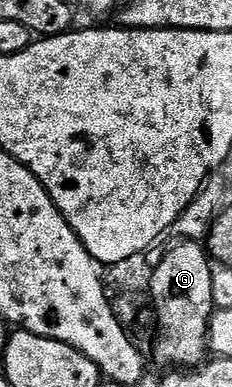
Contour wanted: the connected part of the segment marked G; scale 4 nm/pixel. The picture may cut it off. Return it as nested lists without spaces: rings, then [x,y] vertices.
[[[182,240],[174,243],[172,250],[164,253],[160,262],[154,263],[152,280],[149,287],[151,302],[155,305],[155,318],[159,321],[159,335],[155,338],[155,358],[163,368],[194,368],[202,366],[209,354],[207,327],[211,325],[211,316],[215,310],[213,304],[212,259],[206,249],[197,242]]]

